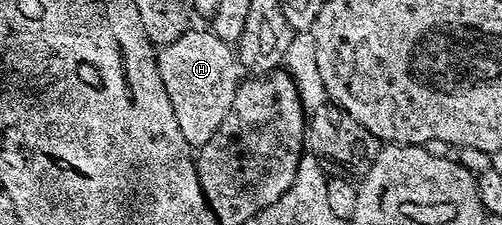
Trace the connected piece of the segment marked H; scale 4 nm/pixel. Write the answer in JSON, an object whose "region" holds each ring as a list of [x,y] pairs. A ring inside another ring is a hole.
{"region":[[[188,29],[181,38],[158,52],[159,76],[169,93],[169,105],[177,116],[181,137],[192,149],[200,149],[218,136],[223,122],[232,114],[235,91],[241,82],[241,68],[236,48],[221,41],[210,29]]]}

